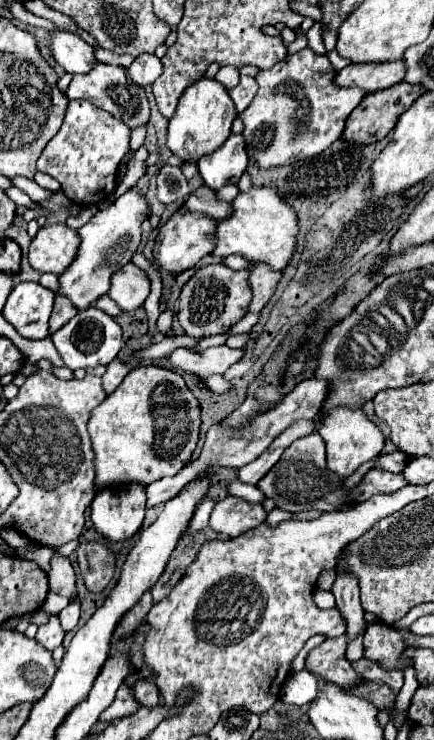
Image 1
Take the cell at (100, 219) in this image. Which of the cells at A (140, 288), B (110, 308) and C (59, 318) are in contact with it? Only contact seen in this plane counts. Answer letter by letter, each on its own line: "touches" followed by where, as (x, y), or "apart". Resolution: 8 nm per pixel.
A: touches (112, 275)
B: touches (98, 297)
C: touches (69, 299)

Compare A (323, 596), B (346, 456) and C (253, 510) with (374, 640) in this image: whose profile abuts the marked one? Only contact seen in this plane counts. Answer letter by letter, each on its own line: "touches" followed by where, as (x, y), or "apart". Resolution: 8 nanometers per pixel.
A: apart
B: apart
C: apart

